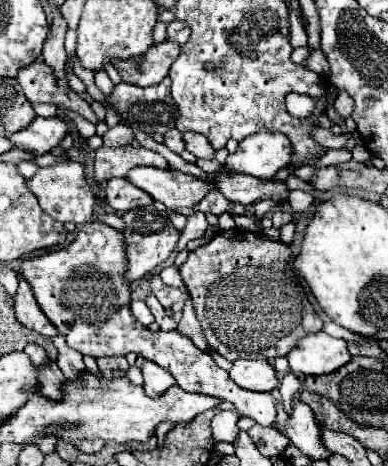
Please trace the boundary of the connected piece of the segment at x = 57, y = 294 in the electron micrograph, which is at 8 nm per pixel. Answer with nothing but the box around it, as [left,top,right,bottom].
[21,221,277,425]

